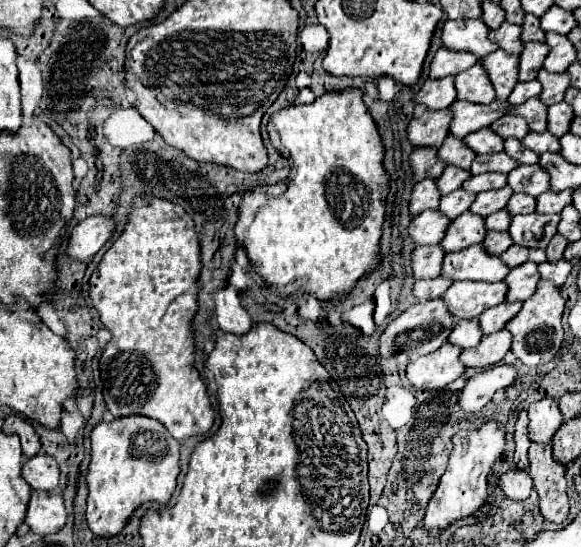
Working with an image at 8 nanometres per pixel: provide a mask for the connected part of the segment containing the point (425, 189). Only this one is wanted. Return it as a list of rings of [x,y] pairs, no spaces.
[[[427,178],[419,184],[413,186],[413,192],[409,196],[409,214],[411,216],[417,216],[421,214],[423,210],[429,210],[429,208],[437,208],[437,202],[439,202],[441,194],[437,194],[437,186],[435,186],[435,180]]]

